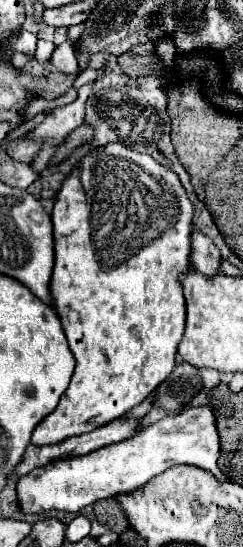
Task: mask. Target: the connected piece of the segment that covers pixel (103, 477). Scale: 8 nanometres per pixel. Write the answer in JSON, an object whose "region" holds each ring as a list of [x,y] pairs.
{"region":[[[190,408],[182,414],[178,412],[146,426],[140,434],[120,444],[110,444],[84,456],[56,460],[48,466],[32,470],[28,476],[20,476],[16,482],[18,506],[20,510],[30,510],[30,514],[42,514],[50,510],[80,512],[88,504],[130,492],[176,464],[192,464],[204,468],[214,474],[218,482],[224,482],[226,476],[216,464],[218,456],[220,438],[216,432],[216,418],[212,408]]]}

